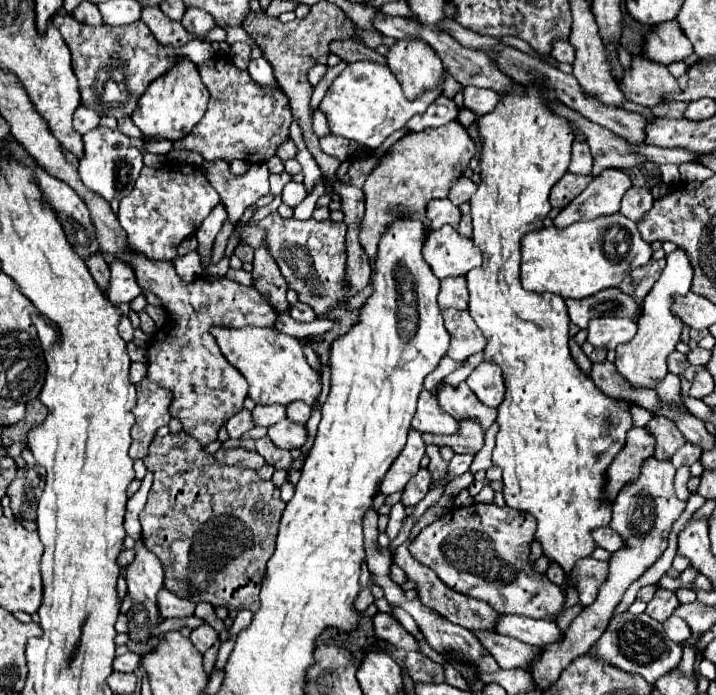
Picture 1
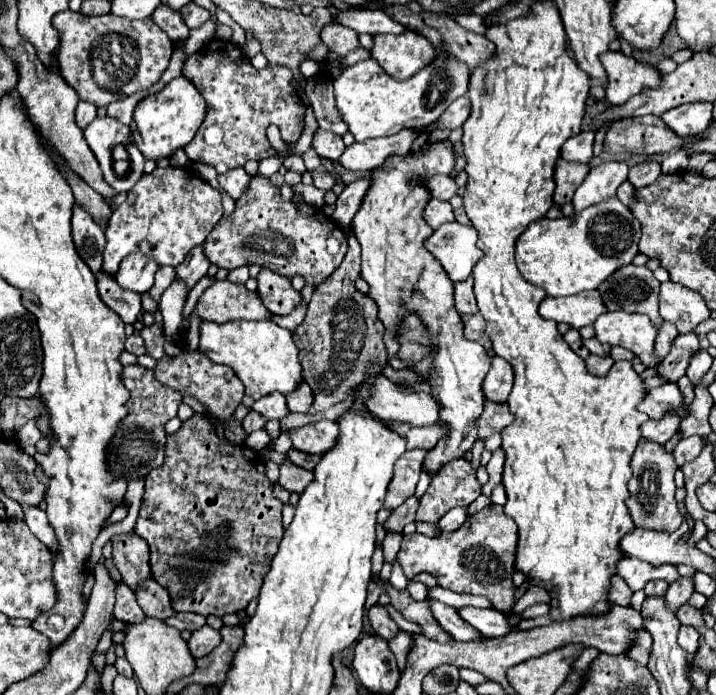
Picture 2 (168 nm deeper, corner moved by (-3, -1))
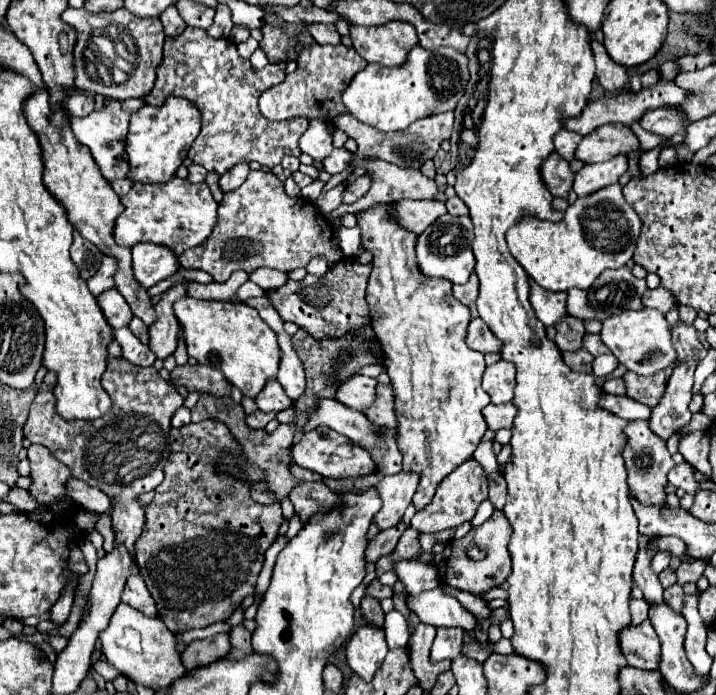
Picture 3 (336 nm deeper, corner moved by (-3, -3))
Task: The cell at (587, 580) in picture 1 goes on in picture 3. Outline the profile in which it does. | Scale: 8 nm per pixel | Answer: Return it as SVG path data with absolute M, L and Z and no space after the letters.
M631 599L631 615L633 615L633 625L641 625L647 619L649 605L643 599Z

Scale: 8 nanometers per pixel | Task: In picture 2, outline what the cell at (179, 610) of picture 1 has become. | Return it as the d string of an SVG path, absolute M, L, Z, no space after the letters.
M155 579L143 581L139 585L139 589L135 591L135 597L137 597L137 603L141 605L141 609L147 613L147 617L167 619L167 617L175 615L169 593L163 587L159 587L159 583L155 583Z

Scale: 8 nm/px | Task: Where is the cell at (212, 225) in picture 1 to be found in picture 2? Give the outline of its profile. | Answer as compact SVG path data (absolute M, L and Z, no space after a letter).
M203 245L193 247L187 253L187 259L177 267L177 277L183 279L189 287L193 287L209 269L209 259L203 255Z

